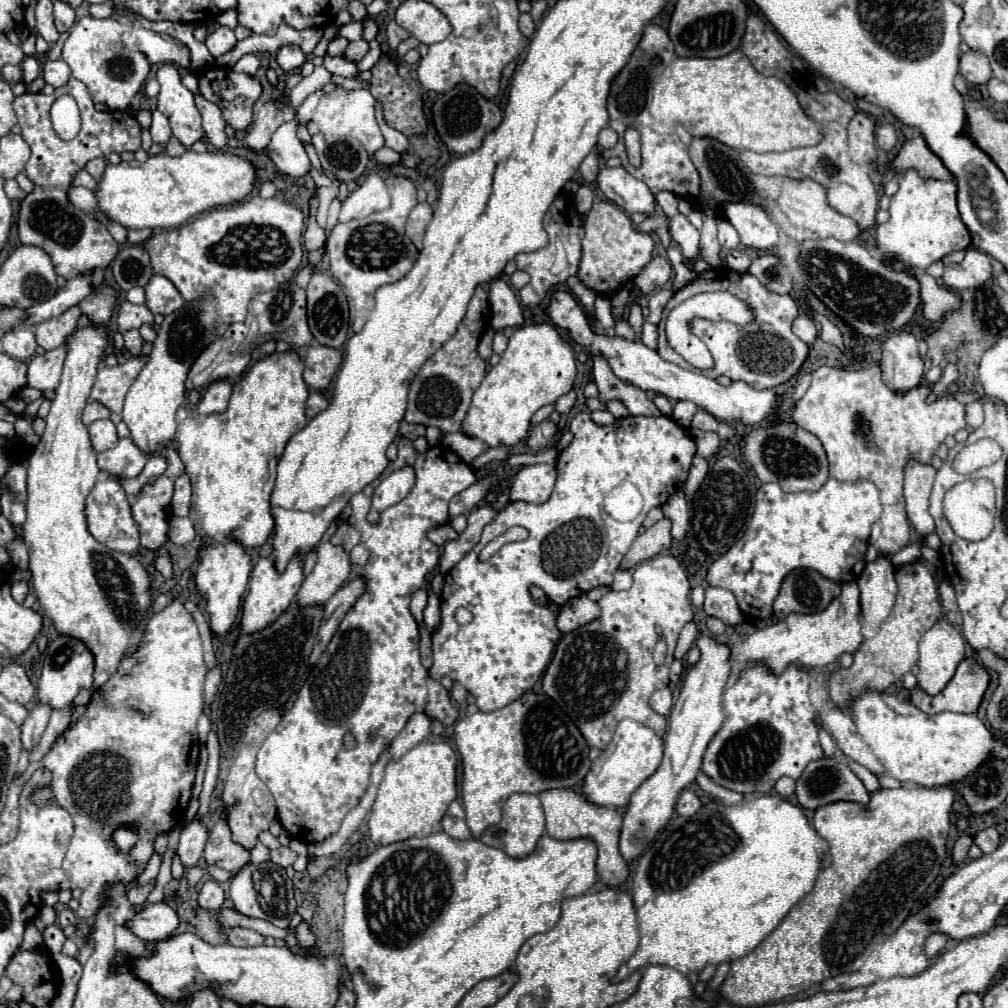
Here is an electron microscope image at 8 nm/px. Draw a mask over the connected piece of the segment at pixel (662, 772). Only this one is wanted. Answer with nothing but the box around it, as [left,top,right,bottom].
[620,636,730,862]

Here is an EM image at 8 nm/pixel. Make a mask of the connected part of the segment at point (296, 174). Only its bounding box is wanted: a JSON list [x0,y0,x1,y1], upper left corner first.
[268,120,312,178]

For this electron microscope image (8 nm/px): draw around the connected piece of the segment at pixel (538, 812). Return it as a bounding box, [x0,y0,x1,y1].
[480,794,544,858]

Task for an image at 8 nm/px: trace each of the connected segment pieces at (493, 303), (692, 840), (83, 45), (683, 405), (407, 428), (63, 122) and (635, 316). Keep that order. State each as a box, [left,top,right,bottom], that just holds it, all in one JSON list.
[[490,278,524,332],[612,794,828,982],[62,16,150,110],[672,402,696,428],[400,422,426,440],[50,94,80,140],[628,302,645,338]]

